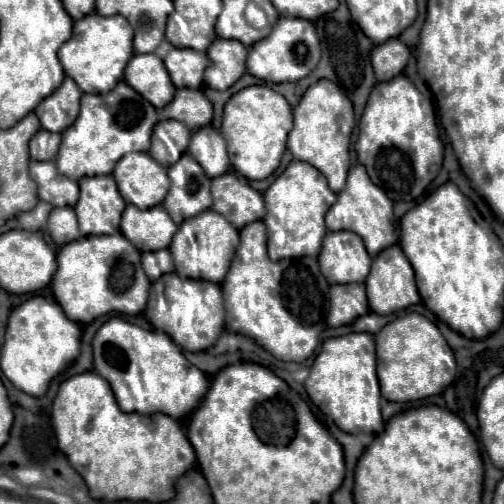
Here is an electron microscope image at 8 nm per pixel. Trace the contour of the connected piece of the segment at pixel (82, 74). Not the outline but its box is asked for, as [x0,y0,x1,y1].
[59,12,133,94]

